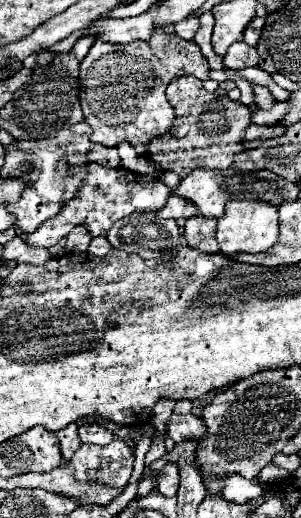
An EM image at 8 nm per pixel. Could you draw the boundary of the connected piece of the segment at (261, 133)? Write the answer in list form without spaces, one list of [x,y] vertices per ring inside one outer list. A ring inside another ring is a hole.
[[[250,124],[242,136],[244,148],[258,148],[264,140],[284,134],[284,126],[256,126]]]

